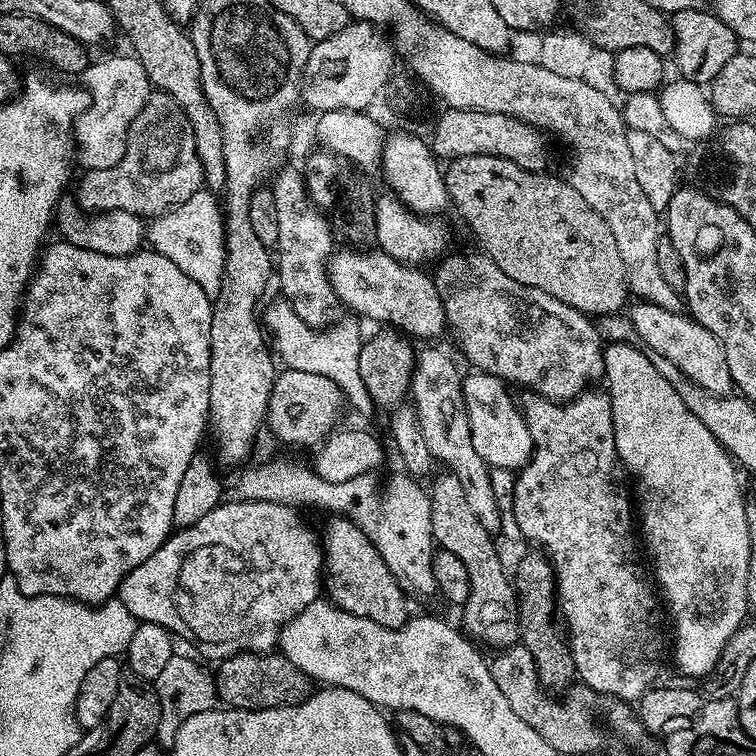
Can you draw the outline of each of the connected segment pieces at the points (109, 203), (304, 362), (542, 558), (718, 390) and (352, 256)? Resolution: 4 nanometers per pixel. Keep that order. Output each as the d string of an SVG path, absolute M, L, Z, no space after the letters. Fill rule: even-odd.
M149 102L144 109L134 118L128 131L126 154L122 162L110 166L106 170L87 169L80 180L80 189L74 193L81 209L85 213L104 213L122 210L145 214L151 208L161 207L160 199L164 192L172 199L179 201L185 195L186 188L180 184L172 184L175 180L184 180L192 184L201 179L201 164L196 154L193 137L186 131L185 125L176 121L176 116L171 103L155 104ZM156 180L165 180L168 185L163 188Z
M283 298L277 300L277 304L272 304L268 308L266 328L274 341L274 348L278 356L278 351L280 351L281 357L279 356L279 359L281 361L284 359L283 363L287 367L294 370L306 370L310 374L322 374L337 382L345 382L344 380L359 381L361 379L359 354L362 337L360 338L360 328L355 324L355 322L357 323L355 319L352 321L340 318L323 330L317 330L304 322L294 312L287 300Z
M532 550L536 552L528 552L524 557L520 560L520 565L517 566L516 572L514 568L514 587L516 589L516 594L518 597L518 615L520 618L520 639L519 643L522 647L532 656L532 661L534 662L534 666L536 667L536 673L538 674L538 678L540 679L541 684L544 685L545 689L553 690L552 688L564 688L567 689L569 685L573 683L574 677L576 676L576 663L574 662L574 658L572 657L572 649L570 647L569 641L567 639L564 640L560 637L560 632L556 629L556 624L552 621L552 612L554 616L554 609L557 607L557 588L556 588L556 574L552 570L552 562L548 559L547 555L543 551L540 550Z
M647 302L634 304L631 305L633 308L630 317L635 339L649 353L655 354L659 359L674 362L682 375L716 396L725 397L733 391L730 366L726 366L726 354L722 350L722 342L718 342L718 338L714 338L710 330L706 330L697 320L692 319L691 315L683 311L671 312L662 306L654 306Z
M372 250L340 251L344 252L333 251L328 258L327 273L334 294L345 309L346 307L353 308L357 312L355 313L357 317L369 316L372 320L381 320L381 325L393 326L409 337L417 336L420 340L428 340L424 342L432 342L435 341L432 340L435 336L445 335L444 307L436 289L435 279L429 273L427 276L419 267L400 263L381 250L374 250L374 252L368 252Z

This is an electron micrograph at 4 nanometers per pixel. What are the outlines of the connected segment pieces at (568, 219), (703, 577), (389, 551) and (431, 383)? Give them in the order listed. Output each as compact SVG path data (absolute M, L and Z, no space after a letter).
M490 154L449 160L443 174L454 212L456 208L457 214L468 223L469 230L484 247L481 248L483 255L489 256L498 270L510 274L514 282L542 290L558 298L558 302L566 302L566 306L592 318L619 313L623 309L620 307L629 303L626 266L622 262L622 254L618 254L618 242L614 242L614 234L610 226L606 226L602 214L598 214L598 210L594 210L594 206L590 206L590 202L586 202L586 198L582 198L567 179L560 177L559 180L544 172L527 172L506 158Z
M609 343L607 347L605 347L604 350L604 374L603 379L605 381L608 380L608 385L606 385L606 391L608 394L608 400L612 403L612 425L614 426L614 442L616 443L616 452L620 456L620 462L624 465L625 469L629 473L632 472L634 475L636 475L636 488L634 484L634 492L637 492L638 495L640 495L640 504L638 500L638 520L640 523L640 520L642 523L644 523L644 540L646 543L648 543L648 548L650 551L652 551L652 560L654 563L656 563L656 576L655 579L658 581L660 579L660 584L662 587L664 587L664 596L666 599L668 599L668 604L670 607L672 607L672 616L674 619L676 619L676 664L678 667L680 667L680 672L684 676L700 676L699 678L707 677L709 672L712 672L714 670L714 666L718 662L718 658L722 654L722 650L726 646L726 642L730 642L730 638L735 634L735 632L740 628L740 625L744 623L746 617L749 615L750 609L748 606L748 599L746 598L746 570L750 566L750 534L746 530L746 510L744 509L744 505L746 503L746 497L743 496L742 493L740 493L740 480L738 477L736 477L736 470L738 471L737 465L734 463L734 460L732 456L729 455L727 449L723 447L723 445L720 444L718 438L714 436L686 408L686 405L684 402L682 402L682 398L678 394L678 390L675 389L675 386L671 384L670 381L667 381L666 378L662 376L662 374L659 373L659 371L656 369L656 365L654 363L653 357L649 355L647 351L641 350L639 347L636 347L633 343Z
M276 460L260 468L252 468L233 488L229 499L256 500L282 503L295 508L314 506L333 515L349 518L374 545L381 558L409 595L433 595L436 583L433 578L432 557L435 540L430 513L430 494L415 477L399 472L391 478L384 494L377 490L371 473L358 475L342 482L327 481L317 475L313 467Z
M436 346L425 347L428 349L419 353L412 371L410 400L416 411L416 421L431 455L437 461L440 459L444 463L441 465L455 474L458 482L462 482L462 490L466 490L466 498L474 514L478 514L478 522L482 522L488 532L495 533L500 524L500 508L496 505L496 492L492 489L493 473L490 466L478 458L478 450L474 450L468 412L464 409L462 372L456 369L455 362L446 353L432 347Z

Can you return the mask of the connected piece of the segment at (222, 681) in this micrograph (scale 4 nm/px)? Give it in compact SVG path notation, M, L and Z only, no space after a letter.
M240 652L237 656L228 656L219 661L214 677L219 699L229 708L281 708L287 704L301 704L314 691L313 681L294 662L287 660L283 654L261 654L258 652Z

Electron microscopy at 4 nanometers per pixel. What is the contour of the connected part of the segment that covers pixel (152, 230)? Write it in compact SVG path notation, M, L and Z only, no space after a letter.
M189 191L169 212L161 211L161 216L147 225L146 240L152 243L149 244L151 251L170 258L182 274L194 278L205 294L214 298L224 281L224 216L221 201L211 191L201 191Z

